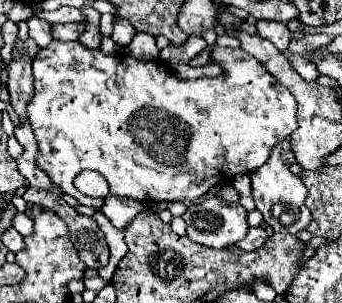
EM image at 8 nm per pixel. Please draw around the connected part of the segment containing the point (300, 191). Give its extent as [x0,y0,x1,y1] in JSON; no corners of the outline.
[251,140,311,232]

